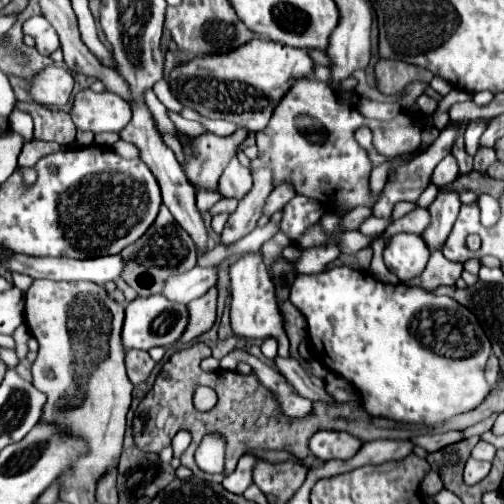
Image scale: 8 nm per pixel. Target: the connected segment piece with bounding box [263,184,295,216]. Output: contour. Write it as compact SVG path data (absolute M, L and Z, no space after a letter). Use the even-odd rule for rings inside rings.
M281 184L281 186L273 188L273 192L269 194L269 198L263 206L263 216L273 216L275 212L279 212L287 204L287 200L291 200L291 196L295 196L295 192L287 184Z

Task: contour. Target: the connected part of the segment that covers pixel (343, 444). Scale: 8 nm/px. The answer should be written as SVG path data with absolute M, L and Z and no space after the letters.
M315 432L309 440L309 450L319 458L319 460L329 460L329 458L341 458L349 460L359 452L363 442L347 432Z

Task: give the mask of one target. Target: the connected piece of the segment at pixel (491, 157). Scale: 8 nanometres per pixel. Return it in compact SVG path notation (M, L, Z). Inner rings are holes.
M479 148L479 152L475 154L475 170L485 174L489 164L493 164L495 160L497 160L497 156L495 156L493 148Z

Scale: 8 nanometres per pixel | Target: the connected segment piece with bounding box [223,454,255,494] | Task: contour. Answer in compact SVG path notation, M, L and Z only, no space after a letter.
M243 454L243 456L239 458L239 464L237 464L235 472L229 474L229 476L225 476L223 488L227 488L227 490L233 492L233 494L243 494L243 492L253 484L253 480L251 480L253 462L255 462L255 458L253 458L251 454Z

